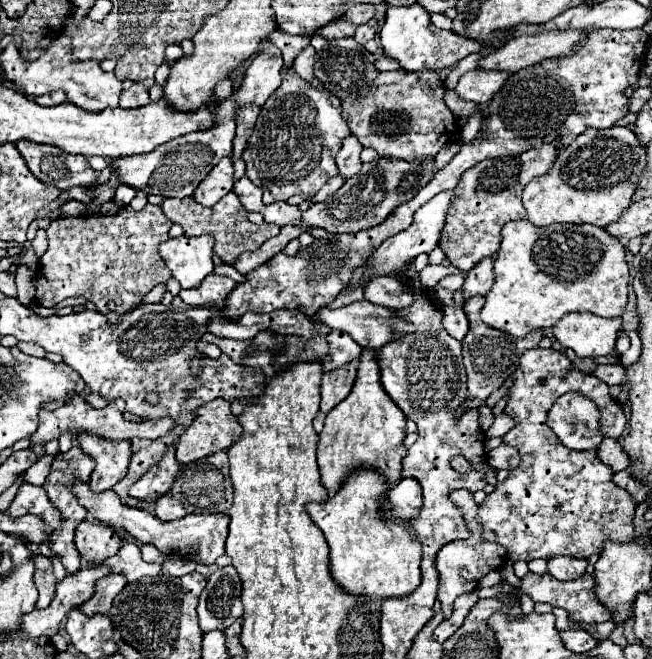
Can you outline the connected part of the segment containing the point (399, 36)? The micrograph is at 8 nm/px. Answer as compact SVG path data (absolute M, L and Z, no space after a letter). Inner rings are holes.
M416 3L406 7L388 7L386 21L380 31L380 43L384 55L396 59L406 71L440 71L444 67L454 67L460 59L470 53L484 53L488 49L488 41L474 41L452 31L436 29L426 9Z

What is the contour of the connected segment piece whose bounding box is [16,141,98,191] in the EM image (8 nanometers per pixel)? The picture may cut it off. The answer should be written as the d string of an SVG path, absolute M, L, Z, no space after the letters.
M32 141L16 143L28 169L44 183L56 185L60 191L70 187L92 187L96 183L96 171L82 155L68 155L54 145L38 145Z

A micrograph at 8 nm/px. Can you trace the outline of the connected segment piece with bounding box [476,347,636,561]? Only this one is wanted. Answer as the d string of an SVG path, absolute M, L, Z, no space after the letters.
M530 349L520 357L518 369L512 373L512 385L506 389L506 409L504 413L516 421L516 425L502 437L506 445L512 445L520 453L520 467L512 469L506 481L498 483L496 489L486 495L484 503L478 505L478 523L482 525L482 541L496 543L506 547L508 559L512 561L532 561L532 559L550 559L556 555L568 555L568 557L584 557L590 559L596 553L602 553L602 545L606 539L614 541L628 541L634 535L634 509L636 503L626 493L626 489L620 489L612 481L612 467L604 465L596 449L588 451L572 451L566 449L554 433L550 433L550 427L546 425L546 413L554 405L558 397L564 393L574 391L584 397L590 397L598 409L600 409L600 433L606 437L620 437L626 425L626 417L622 407L610 397L608 385L604 381L598 381L594 375L588 375L572 365L572 361L556 351L556 349Z

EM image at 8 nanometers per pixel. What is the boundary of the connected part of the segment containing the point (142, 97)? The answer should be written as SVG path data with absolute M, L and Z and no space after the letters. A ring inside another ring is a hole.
M132 83L132 87L122 93L122 97L120 97L120 107L124 107L124 109L134 109L134 107L142 107L142 105L150 103L148 91L150 91L150 89L146 89L146 85L142 85L142 83Z

